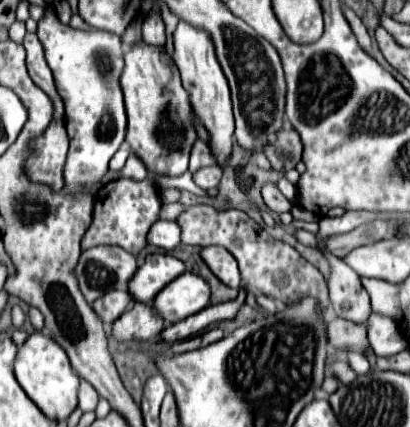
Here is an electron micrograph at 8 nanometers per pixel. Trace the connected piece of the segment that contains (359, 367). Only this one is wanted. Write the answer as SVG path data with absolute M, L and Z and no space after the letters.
M359 355L359 357L347 357L347 361L349 361L351 369L353 369L357 375L365 375L365 373L369 371L369 361L367 361L363 355Z

